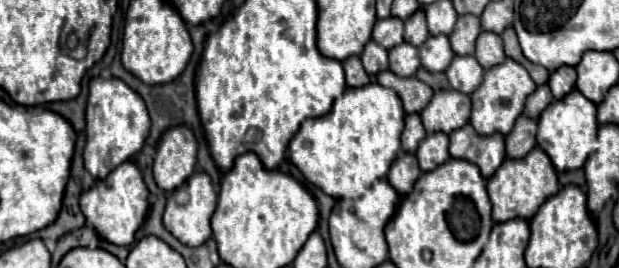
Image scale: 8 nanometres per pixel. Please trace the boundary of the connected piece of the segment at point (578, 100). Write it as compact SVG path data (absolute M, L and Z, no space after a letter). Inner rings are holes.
M572 89L564 99L550 103L538 117L538 147L546 151L558 171L583 170L586 157L598 149L597 132L599 125L603 124L597 122L596 111L596 103Z

